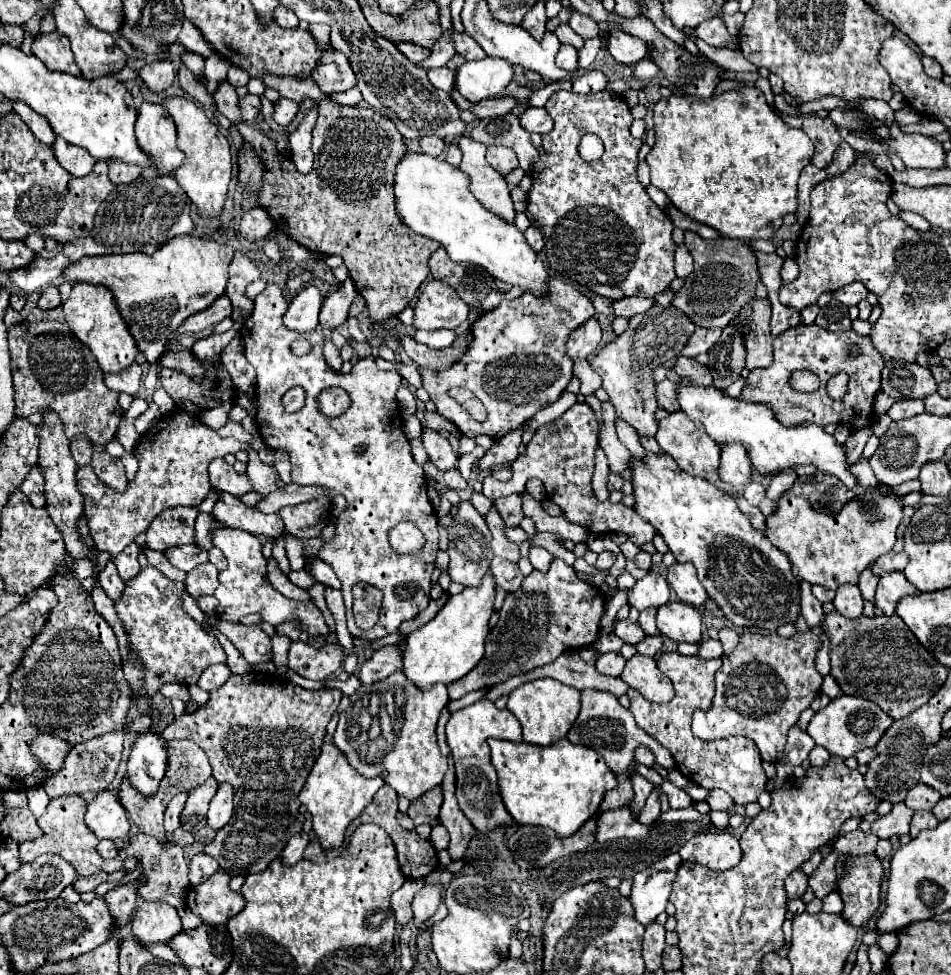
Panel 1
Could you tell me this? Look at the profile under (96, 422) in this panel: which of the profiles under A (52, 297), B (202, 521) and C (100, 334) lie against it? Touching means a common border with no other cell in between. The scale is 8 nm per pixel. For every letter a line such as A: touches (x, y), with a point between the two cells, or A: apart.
A: touches (48, 309)
B: apart
C: touches (81, 341)

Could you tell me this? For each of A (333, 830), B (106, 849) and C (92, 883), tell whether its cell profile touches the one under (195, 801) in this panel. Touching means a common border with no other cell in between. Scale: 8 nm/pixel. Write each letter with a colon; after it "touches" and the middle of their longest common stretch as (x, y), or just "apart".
A: apart
B: apart
C: apart

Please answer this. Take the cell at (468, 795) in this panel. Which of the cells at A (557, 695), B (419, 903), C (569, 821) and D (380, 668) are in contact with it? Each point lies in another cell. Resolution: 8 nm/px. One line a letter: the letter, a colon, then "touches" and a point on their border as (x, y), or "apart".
A: touches (518, 720)
B: apart
C: touches (496, 773)
D: apart

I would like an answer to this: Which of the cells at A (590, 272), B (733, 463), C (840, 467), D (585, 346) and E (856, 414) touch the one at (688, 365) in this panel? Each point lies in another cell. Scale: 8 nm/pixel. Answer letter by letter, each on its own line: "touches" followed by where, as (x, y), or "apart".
A: apart
B: apart
C: touches (696, 382)
D: apart
E: apart

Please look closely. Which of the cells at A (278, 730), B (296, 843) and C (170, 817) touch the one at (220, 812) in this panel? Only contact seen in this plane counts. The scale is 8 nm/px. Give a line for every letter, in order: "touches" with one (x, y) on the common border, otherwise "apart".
A: touches (232, 800)
B: apart
C: apart

